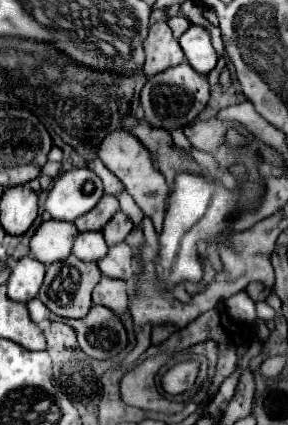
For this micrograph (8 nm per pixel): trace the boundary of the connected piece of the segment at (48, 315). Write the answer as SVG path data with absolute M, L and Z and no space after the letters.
M33 298L31 302L27 302L27 308L29 308L29 316L35 324L39 324L43 320L59 320L39 298Z

